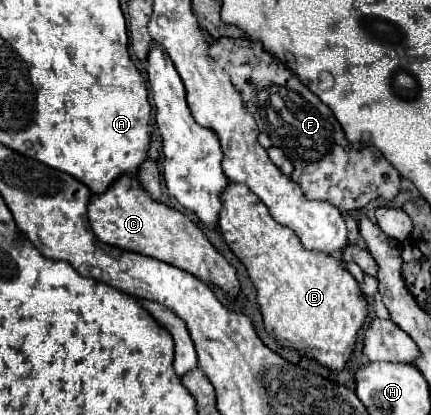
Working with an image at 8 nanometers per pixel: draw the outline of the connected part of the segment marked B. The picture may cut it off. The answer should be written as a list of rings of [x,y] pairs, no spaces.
[[[229,184],[223,192],[223,212],[219,214],[219,230],[223,240],[235,252],[235,256],[243,262],[249,272],[249,278],[257,290],[257,302],[263,314],[265,330],[289,350],[297,350],[301,356],[315,360],[317,364],[341,372],[347,360],[353,354],[359,330],[365,326],[365,318],[369,314],[367,300],[355,282],[355,278],[343,268],[343,264],[325,254],[313,254],[305,250],[291,228],[275,222],[267,210],[267,206],[245,186],[245,184]]]

